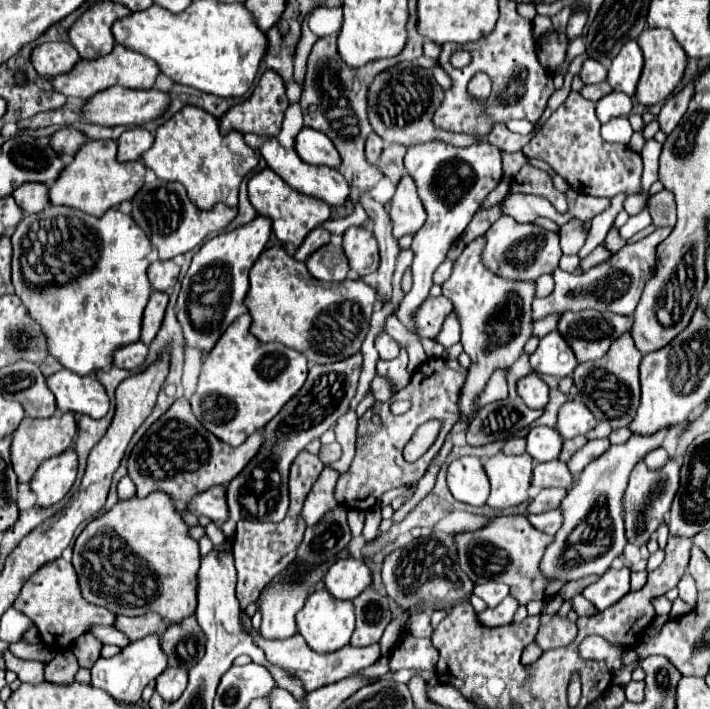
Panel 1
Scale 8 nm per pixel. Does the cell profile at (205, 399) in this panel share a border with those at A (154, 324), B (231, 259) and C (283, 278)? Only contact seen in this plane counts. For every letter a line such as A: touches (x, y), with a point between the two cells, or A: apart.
A: apart
B: touches (223, 333)
C: touches (274, 341)

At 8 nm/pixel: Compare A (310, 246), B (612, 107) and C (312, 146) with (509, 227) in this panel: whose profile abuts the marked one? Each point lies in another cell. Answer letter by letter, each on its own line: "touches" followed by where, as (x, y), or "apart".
A: apart
B: apart
C: apart

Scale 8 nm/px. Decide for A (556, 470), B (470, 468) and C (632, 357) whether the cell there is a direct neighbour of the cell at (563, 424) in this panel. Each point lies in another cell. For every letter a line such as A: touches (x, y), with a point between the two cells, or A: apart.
A: apart
B: apart
C: touches (588, 409)

